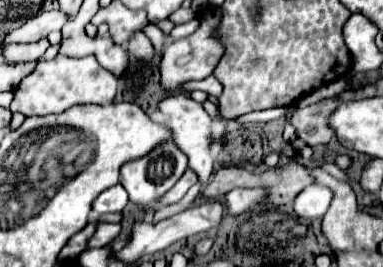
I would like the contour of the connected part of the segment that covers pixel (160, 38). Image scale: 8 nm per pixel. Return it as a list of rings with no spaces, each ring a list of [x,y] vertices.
[[[146,24],[144,28],[144,34],[152,40],[152,44],[154,44],[154,48],[158,50],[158,52],[162,52],[162,46],[164,46],[164,40],[166,40],[166,36],[156,28],[156,26],[152,26],[152,24]]]

